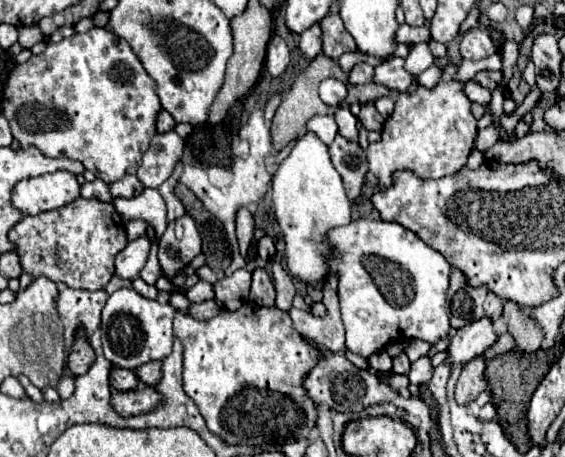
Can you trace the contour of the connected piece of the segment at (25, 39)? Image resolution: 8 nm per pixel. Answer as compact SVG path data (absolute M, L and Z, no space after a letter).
M25 26L19 30L19 44L23 48L31 48L33 44L43 40L43 32L37 26Z

